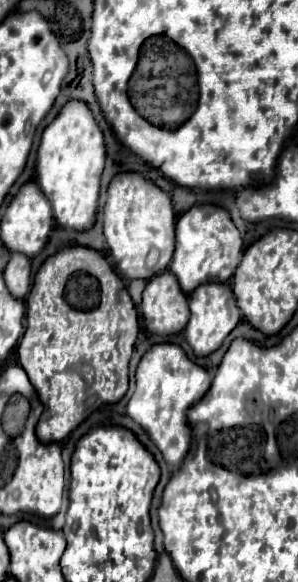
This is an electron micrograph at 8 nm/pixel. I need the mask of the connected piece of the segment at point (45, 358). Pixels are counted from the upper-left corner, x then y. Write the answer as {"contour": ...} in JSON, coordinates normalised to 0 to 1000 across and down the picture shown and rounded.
{"contour":[[[225,423],[151,447],[91,512],[91,567],[57,598],[64,625],[91,639],[144,694],[144,711],[124,729],[131,759],[171,763],[218,756],[332,698],[386,694],[419,680],[433,667],[426,629],[460,574],[466,550],[453,522],[433,512],[413,481],[386,471],[346,436],[272,423]]]}

